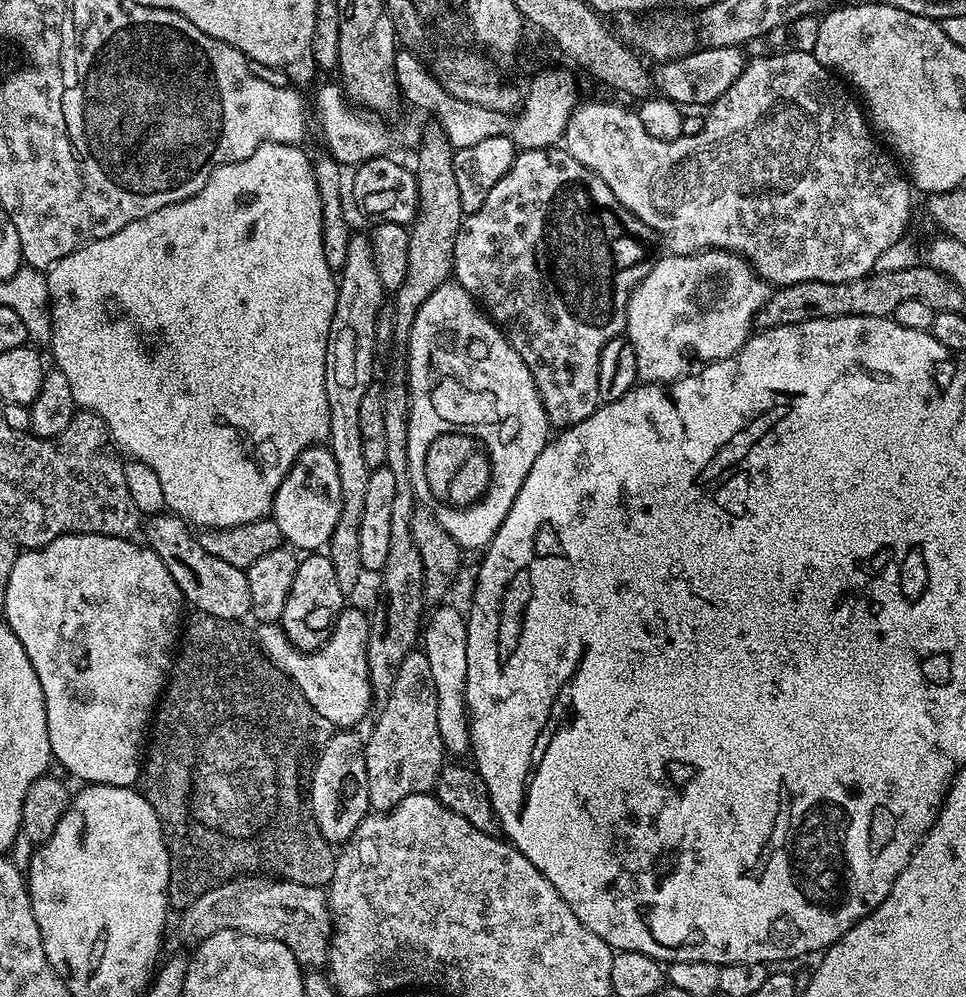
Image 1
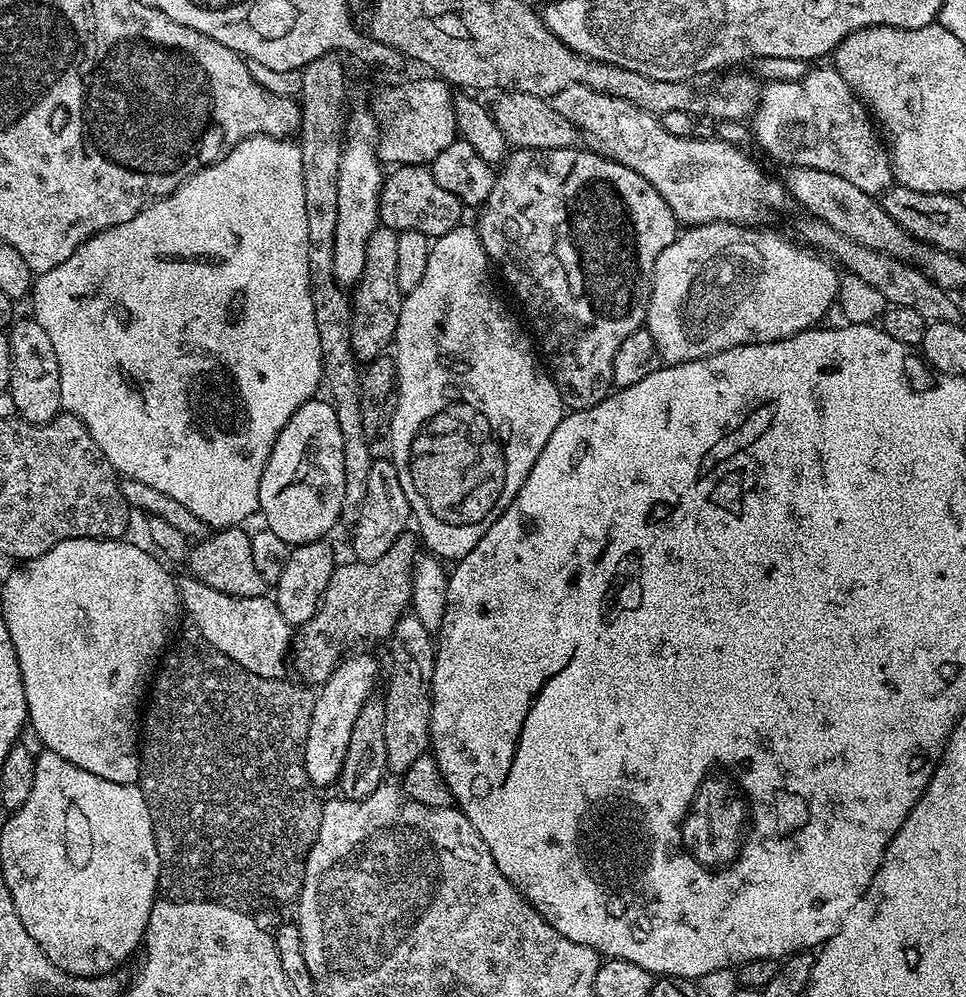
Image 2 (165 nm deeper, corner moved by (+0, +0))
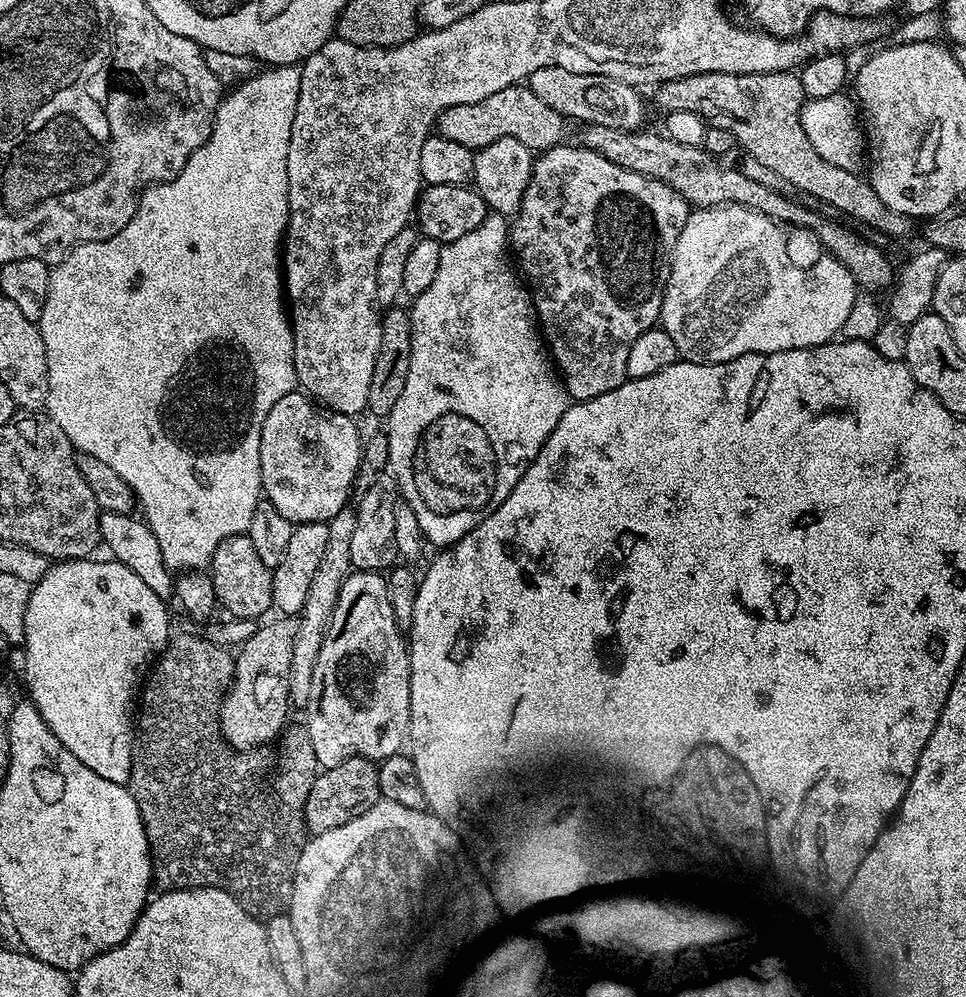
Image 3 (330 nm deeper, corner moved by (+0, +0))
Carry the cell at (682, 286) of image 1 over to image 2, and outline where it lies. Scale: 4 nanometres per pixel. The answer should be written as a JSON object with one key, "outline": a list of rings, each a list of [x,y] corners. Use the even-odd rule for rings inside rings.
{"outline":[[[697,224],[685,227],[676,240],[658,254],[652,275],[646,327],[658,345],[661,361],[665,365],[685,364],[734,346],[785,340],[817,327],[823,321],[820,319],[831,308],[833,311],[837,303],[840,276],[823,255],[796,244],[776,232],[767,232],[764,226]]]}

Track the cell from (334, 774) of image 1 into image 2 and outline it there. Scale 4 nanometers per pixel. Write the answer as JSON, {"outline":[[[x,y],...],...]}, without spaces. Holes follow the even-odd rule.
{"outline":[[[360,650],[349,654],[330,674],[330,678],[316,692],[314,714],[310,718],[310,734],[306,738],[304,765],[308,781],[317,790],[323,790],[337,783],[346,758],[346,746],[350,746],[350,730],[367,700],[373,699],[376,679],[380,676],[380,664],[371,656],[371,651]]]}

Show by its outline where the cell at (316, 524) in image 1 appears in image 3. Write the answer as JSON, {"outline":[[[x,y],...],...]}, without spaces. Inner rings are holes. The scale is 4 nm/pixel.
{"outline":[[[297,390],[278,398],[262,422],[262,442],[260,443],[260,487],[263,495],[293,526],[306,522],[327,522],[349,503],[352,483],[360,468],[360,432],[353,417],[333,412],[321,406],[311,396]]]}

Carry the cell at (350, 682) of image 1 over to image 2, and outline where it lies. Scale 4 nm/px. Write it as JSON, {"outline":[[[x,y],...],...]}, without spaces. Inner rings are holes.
{"outline":[[[191,574],[177,579],[174,584],[180,591],[180,607],[192,619],[192,624],[199,636],[206,638],[210,646],[222,650],[226,658],[238,662],[250,674],[258,674],[262,678],[281,679],[285,675],[284,659],[289,659],[290,645],[294,640],[293,625],[282,618],[282,610],[278,610],[275,599],[271,595],[254,598],[238,598],[230,594],[222,594],[222,590],[214,590]]]}

